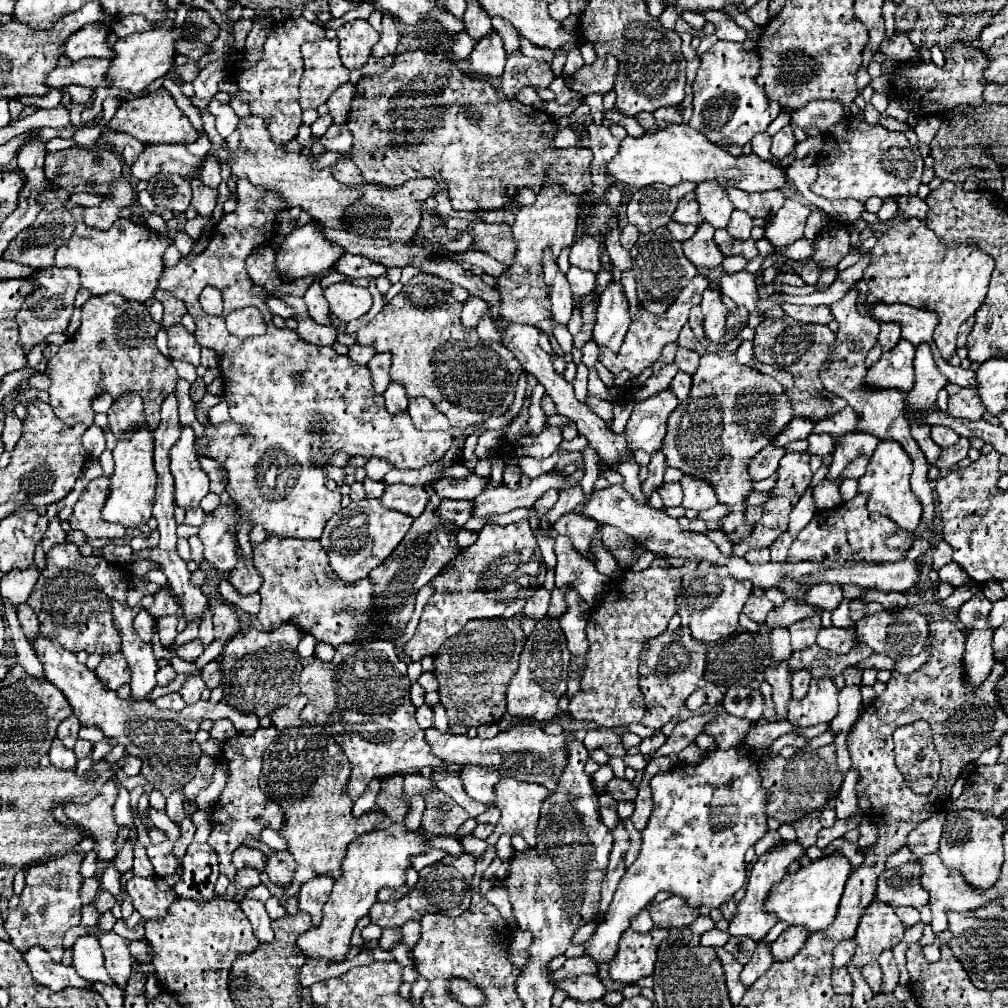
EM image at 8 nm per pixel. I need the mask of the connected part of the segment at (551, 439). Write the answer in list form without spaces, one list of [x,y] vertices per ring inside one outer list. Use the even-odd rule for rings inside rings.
[[[547,426],[537,438],[529,438],[529,436],[523,436],[519,442],[517,442],[517,452],[523,454],[523,456],[533,456],[533,458],[547,458],[551,456],[559,442],[563,440],[561,436],[561,428],[557,426]]]

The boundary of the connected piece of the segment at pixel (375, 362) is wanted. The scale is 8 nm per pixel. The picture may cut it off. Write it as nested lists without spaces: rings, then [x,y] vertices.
[[[385,352],[385,354],[375,354],[367,368],[371,370],[371,380],[373,380],[373,392],[377,394],[383,394],[387,384],[391,382],[389,380],[389,366],[391,366],[391,356]]]

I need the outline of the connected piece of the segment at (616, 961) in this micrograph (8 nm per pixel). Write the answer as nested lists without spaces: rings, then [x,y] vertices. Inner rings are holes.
[[[627,928],[619,940],[617,956],[611,960],[609,976],[615,982],[635,984],[643,976],[653,974],[659,944],[669,936],[665,928],[653,928],[647,934],[639,934]]]

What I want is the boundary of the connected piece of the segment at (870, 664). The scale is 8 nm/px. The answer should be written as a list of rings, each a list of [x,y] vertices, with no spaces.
[[[871,654],[869,658],[865,658],[861,664],[859,664],[859,668],[863,670],[863,668],[879,668],[879,670],[889,670],[889,672],[893,672],[895,670],[895,662],[889,658],[889,656],[885,656],[885,654]]]

